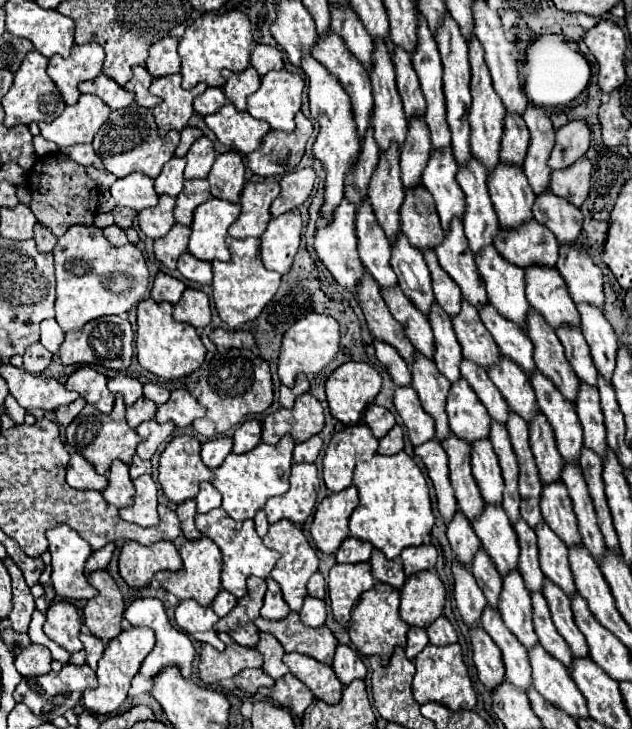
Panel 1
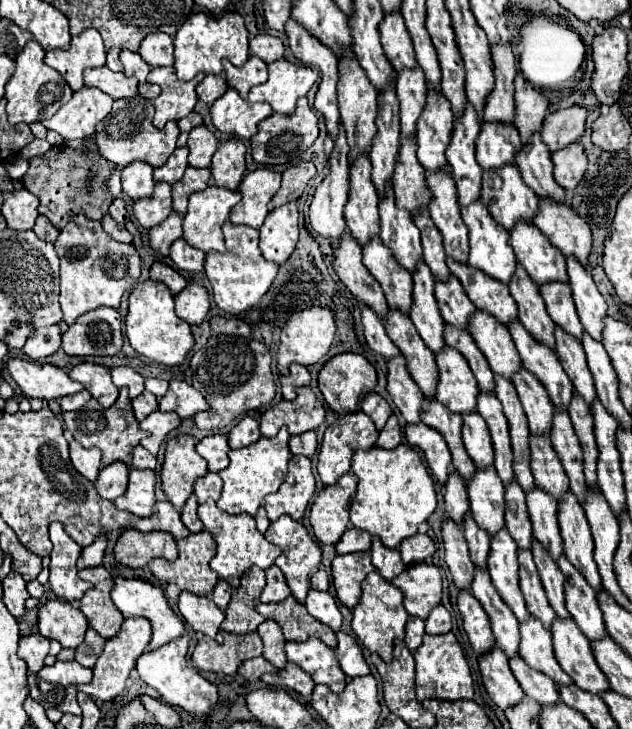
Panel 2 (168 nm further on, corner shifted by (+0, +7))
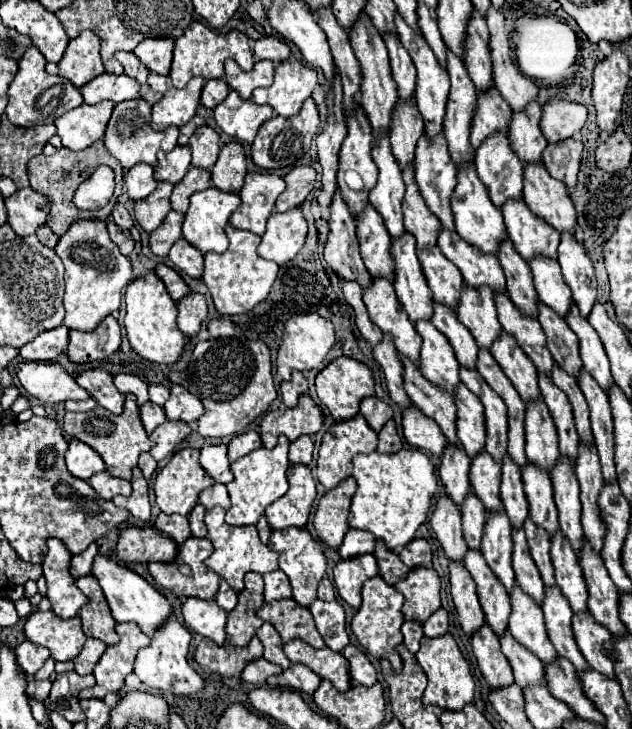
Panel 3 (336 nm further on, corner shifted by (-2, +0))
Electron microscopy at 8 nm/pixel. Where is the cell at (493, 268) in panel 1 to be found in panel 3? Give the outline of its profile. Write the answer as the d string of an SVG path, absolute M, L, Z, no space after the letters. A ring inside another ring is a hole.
M472 157L472 165L464 165L464 169L458 169L456 179L458 179L458 183L456 183L456 189L452 191L452 215L454 215L456 233L464 241L476 245L480 251L496 253L500 241L504 239L506 227L504 227L502 211L496 209L496 205L492 205L492 201L488 197L488 189L484 189L484 183L476 175L474 157Z

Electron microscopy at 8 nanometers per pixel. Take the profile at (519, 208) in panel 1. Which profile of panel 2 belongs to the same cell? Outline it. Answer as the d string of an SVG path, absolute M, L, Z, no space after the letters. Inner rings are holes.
M484 122L476 140L476 158L484 170L498 170L506 164L516 166L516 154L522 142L518 130L508 124Z

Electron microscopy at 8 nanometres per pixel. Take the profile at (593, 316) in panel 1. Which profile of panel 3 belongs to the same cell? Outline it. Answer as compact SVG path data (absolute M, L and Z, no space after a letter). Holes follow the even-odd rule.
M562 233L558 247L558 263L566 285L572 289L572 299L580 307L582 317L588 317L596 303L596 277L586 247L574 237L574 233Z

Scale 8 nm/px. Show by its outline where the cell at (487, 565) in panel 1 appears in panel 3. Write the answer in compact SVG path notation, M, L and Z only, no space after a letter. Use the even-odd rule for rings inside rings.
M472 489L468 491L460 507L462 507L460 511L462 511L464 541L470 549L480 549L480 539L482 539L482 531L486 523L486 509L482 501L472 493Z

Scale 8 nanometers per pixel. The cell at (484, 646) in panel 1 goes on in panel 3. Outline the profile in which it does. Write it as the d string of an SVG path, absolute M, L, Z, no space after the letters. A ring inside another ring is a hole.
M450 561L448 569L450 569L450 591L458 611L460 625L468 635L472 635L484 623L484 613L478 603L476 583L472 581L472 575L468 573L462 561Z

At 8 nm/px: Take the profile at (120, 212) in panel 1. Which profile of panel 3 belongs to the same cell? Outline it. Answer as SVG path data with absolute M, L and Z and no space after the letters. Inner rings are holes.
M116 203L116 207L112 209L112 219L114 219L116 225L122 227L122 229L132 229L132 225L134 225L128 209L126 209L124 205L120 205L120 203Z

